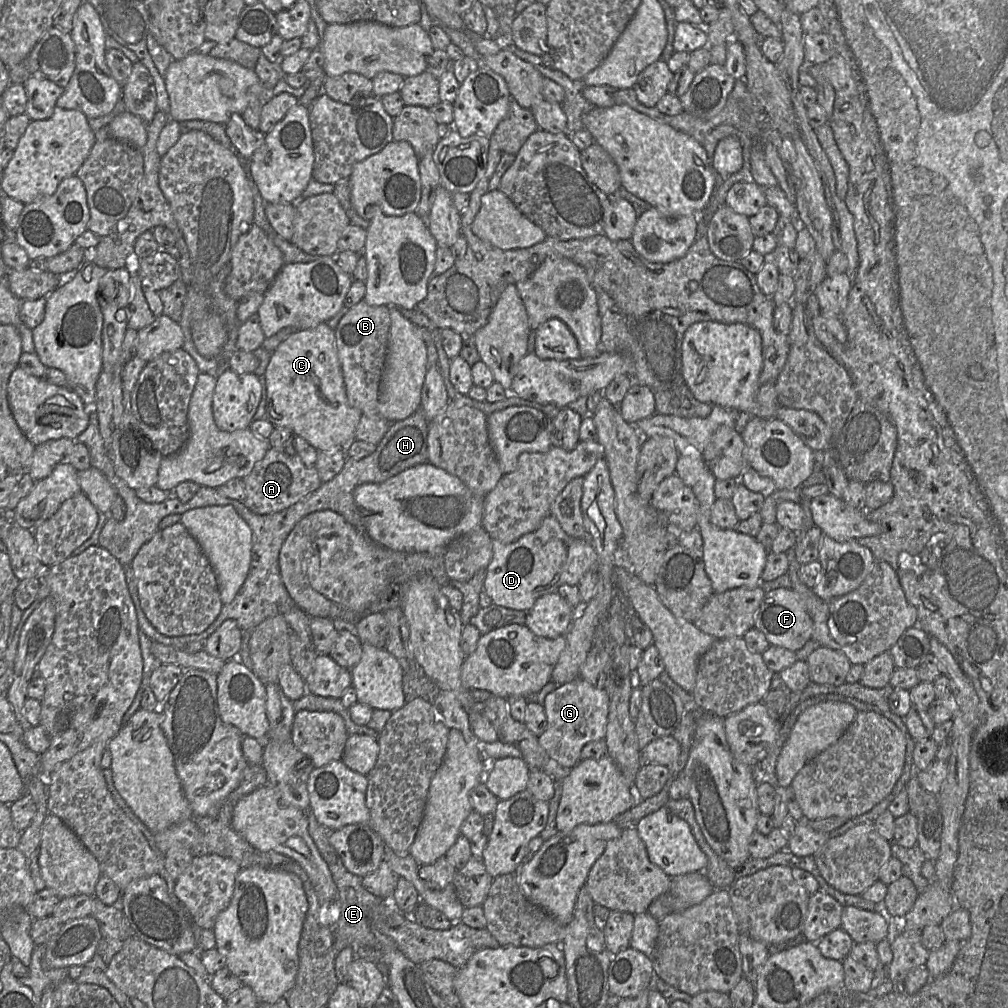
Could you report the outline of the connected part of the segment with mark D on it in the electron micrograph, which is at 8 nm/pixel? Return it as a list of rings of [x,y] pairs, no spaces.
[[[548,514],[540,527],[511,544],[493,540],[493,556],[486,569],[484,591],[496,605],[528,612],[540,597],[564,585],[578,585],[588,571],[597,571],[598,557],[589,540],[569,536]]]

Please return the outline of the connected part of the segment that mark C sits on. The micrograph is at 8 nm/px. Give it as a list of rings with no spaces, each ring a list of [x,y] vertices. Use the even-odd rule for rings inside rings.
[[[327,322],[297,331],[272,353],[264,374],[267,388],[265,419],[275,427],[288,428],[319,452],[345,450],[355,440],[362,413],[349,403],[335,331]]]

